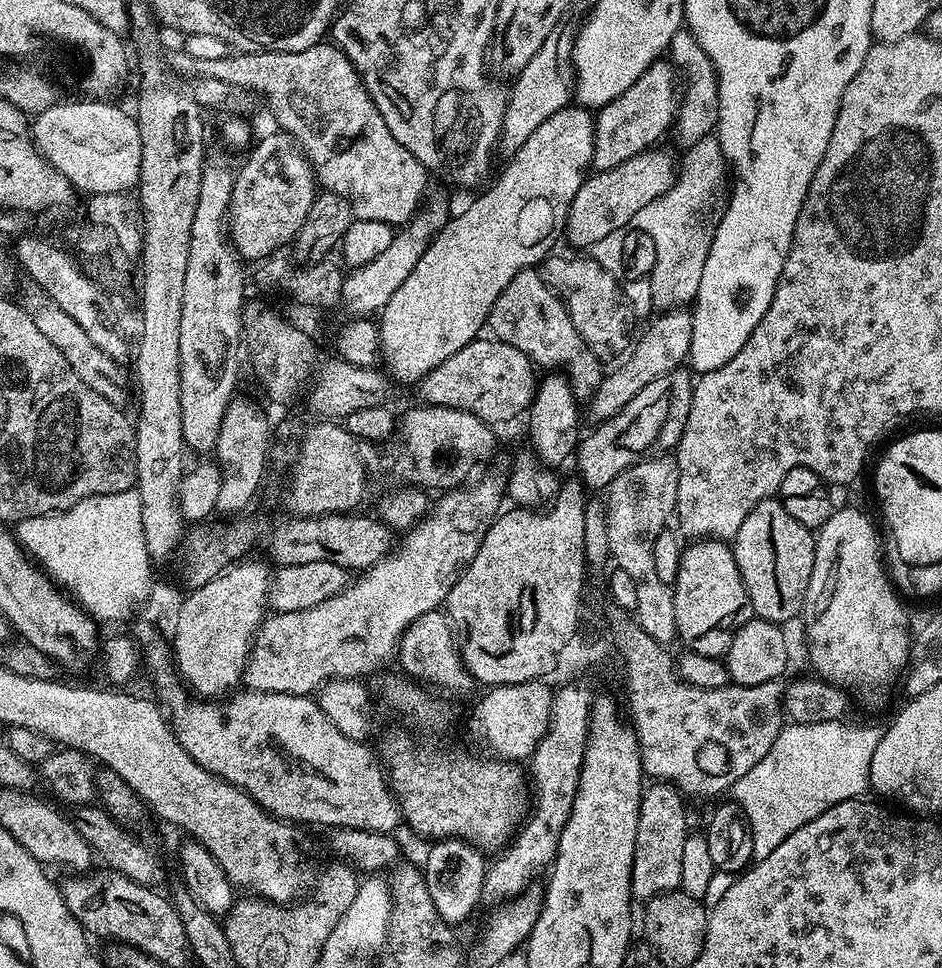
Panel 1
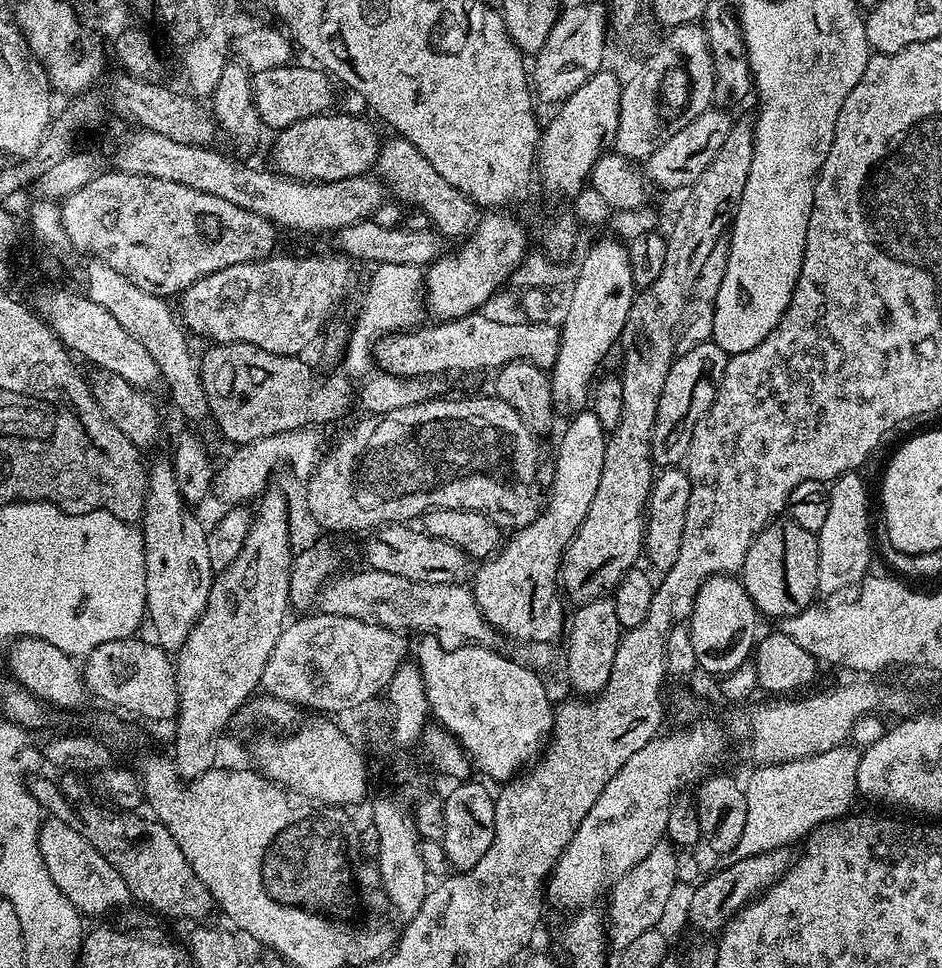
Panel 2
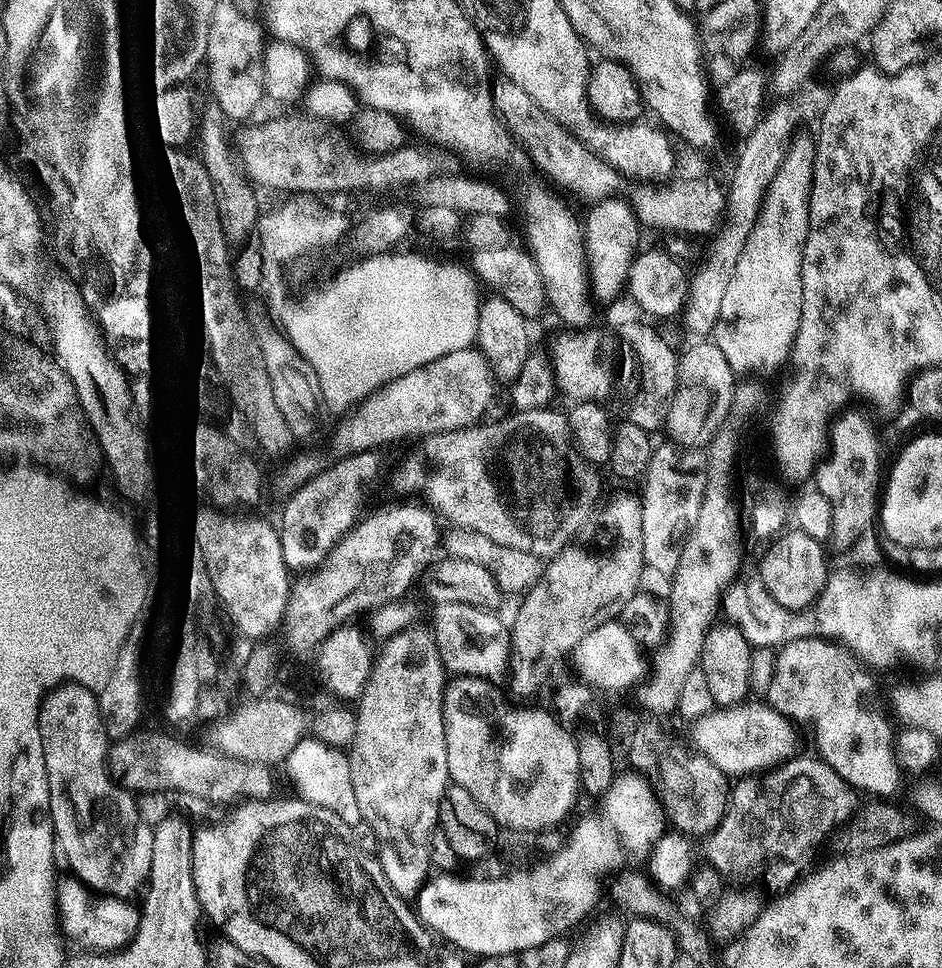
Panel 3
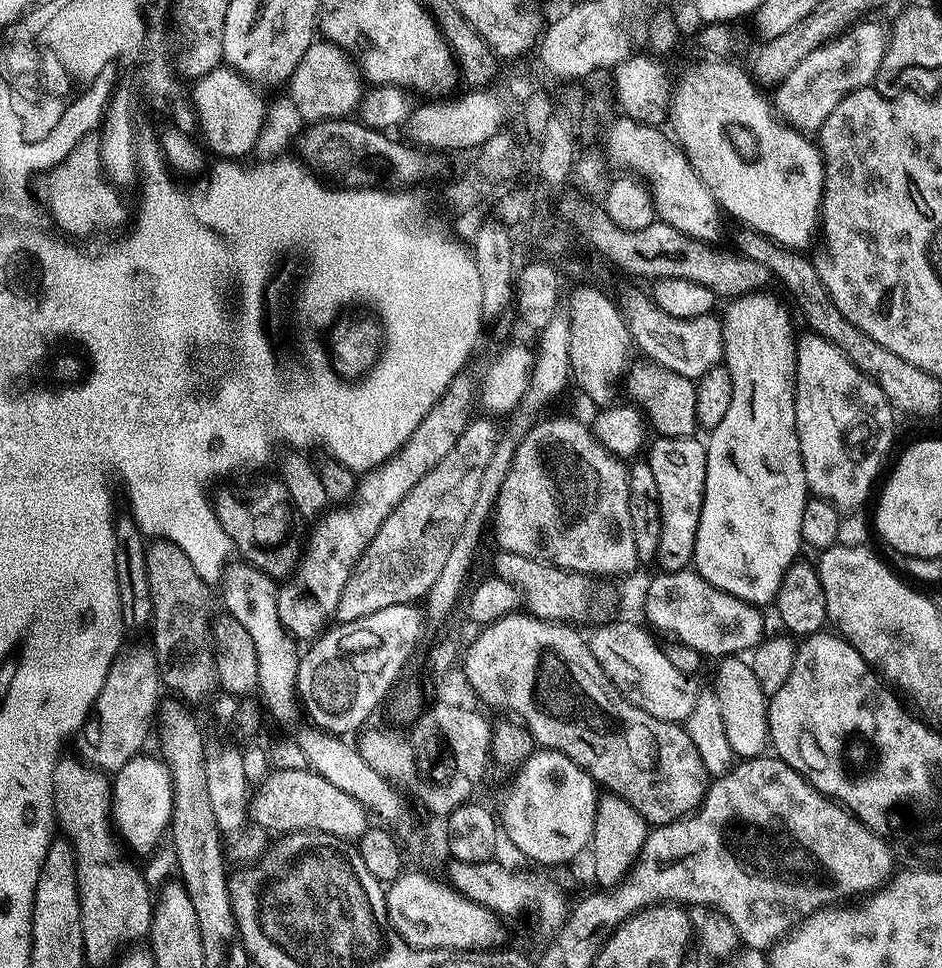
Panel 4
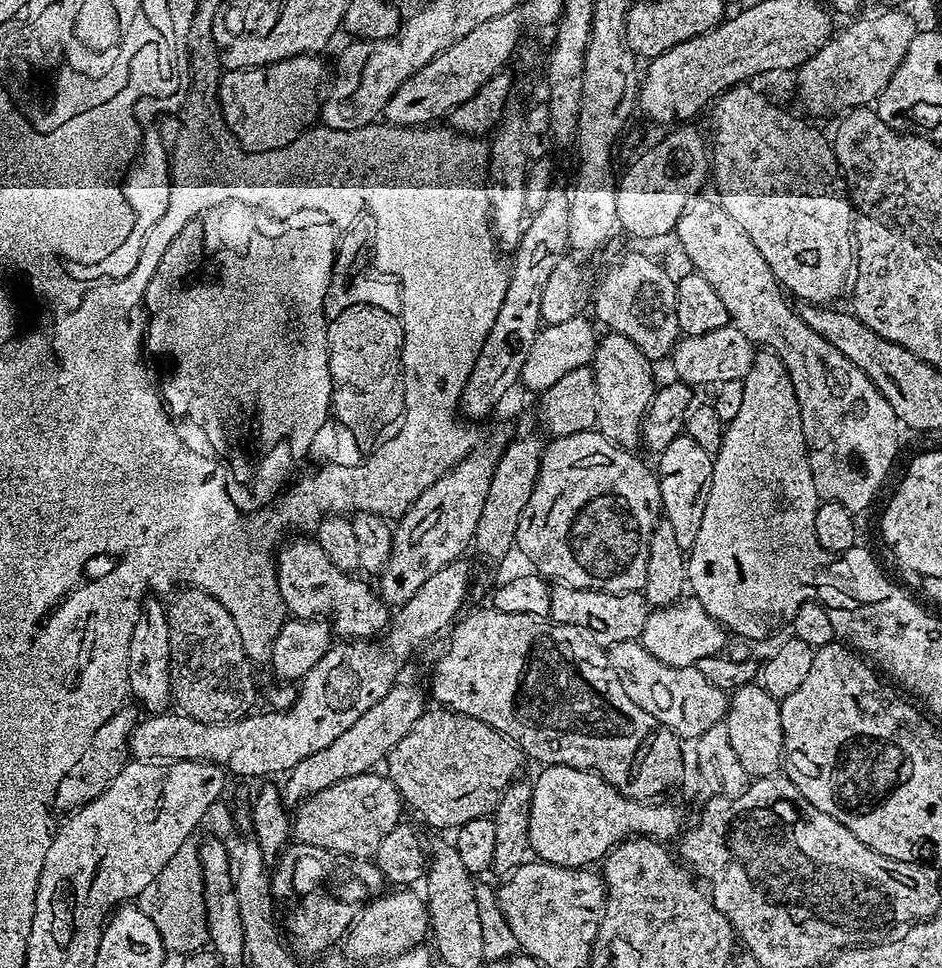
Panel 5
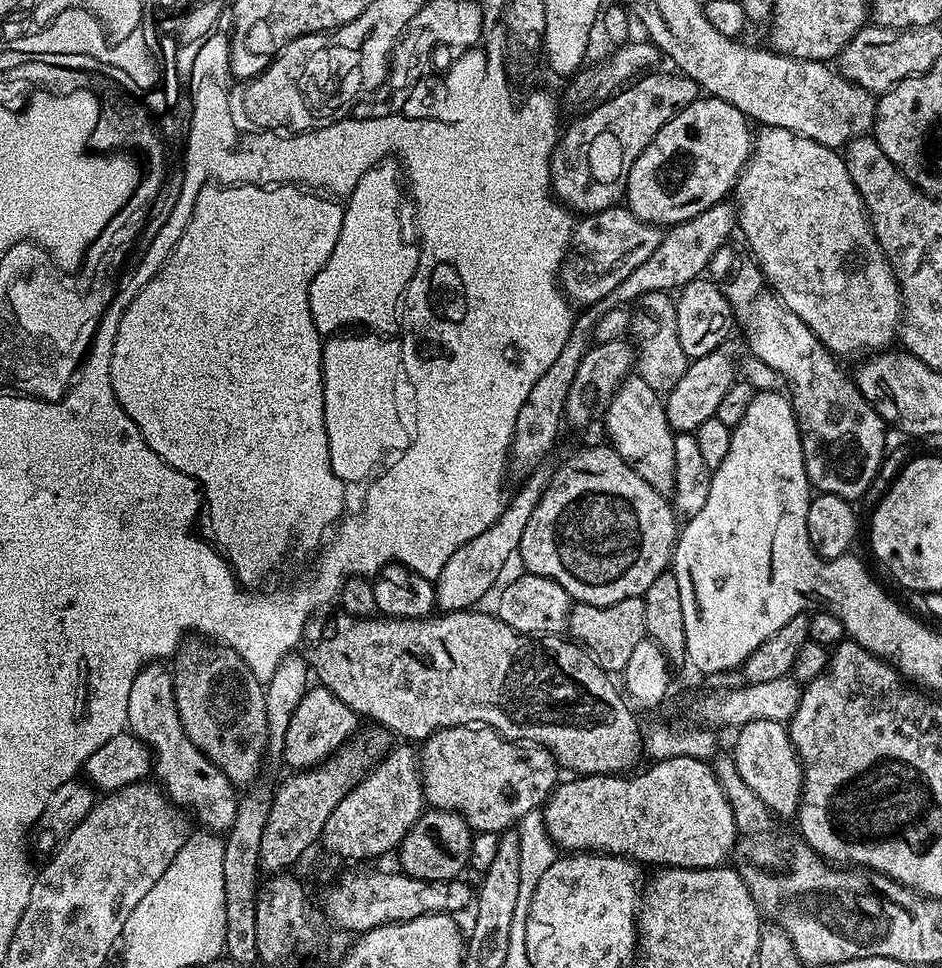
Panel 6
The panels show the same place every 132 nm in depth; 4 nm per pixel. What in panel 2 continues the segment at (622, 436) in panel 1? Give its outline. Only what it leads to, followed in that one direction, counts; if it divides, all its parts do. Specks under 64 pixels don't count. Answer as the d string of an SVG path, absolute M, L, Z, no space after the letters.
M714 342L699 344L689 352L679 353L670 366L670 374L666 374L666 386L662 386L660 405L656 414L656 428L652 431L652 462L656 466L676 466L688 455L690 438L694 434L694 426L704 419L705 414L716 397L716 385L719 384L729 353L723 352Z

